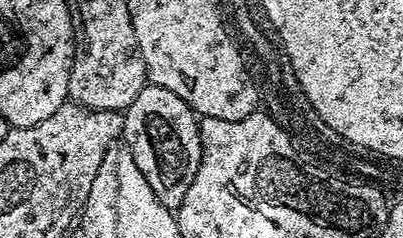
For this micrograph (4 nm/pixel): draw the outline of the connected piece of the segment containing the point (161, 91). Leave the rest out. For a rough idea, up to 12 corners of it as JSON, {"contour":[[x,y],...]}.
{"contour":[[147,84],[122,137],[156,199],[176,211],[202,162],[180,95]]}

